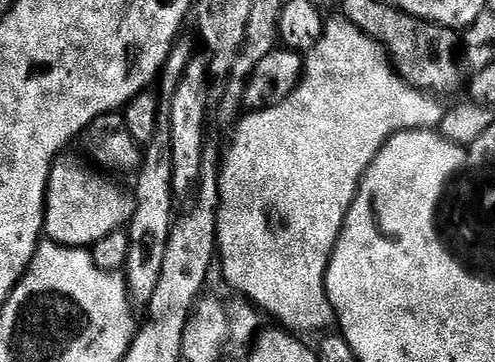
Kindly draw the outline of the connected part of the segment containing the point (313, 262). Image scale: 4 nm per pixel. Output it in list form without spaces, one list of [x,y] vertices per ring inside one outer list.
[[[335,16],[335,21],[325,22],[322,37],[316,43],[316,47],[310,50],[304,61],[304,78],[288,99],[284,99],[278,105],[259,108],[257,111],[247,112],[237,122],[238,130],[230,141],[230,150],[225,150],[224,164],[220,169],[218,190],[220,191],[220,203],[218,204],[218,253],[220,254],[220,269],[226,276],[226,281],[234,289],[243,293],[247,302],[253,303],[263,314],[271,313],[279,326],[285,327],[295,335],[307,335],[317,329],[326,329],[335,324],[334,309],[330,306],[330,300],[326,298],[326,272],[330,266],[330,260],[334,254],[334,248],[338,242],[340,231],[346,222],[346,212],[354,201],[356,191],[360,187],[363,175],[368,167],[376,159],[376,155],[386,145],[389,137],[395,137],[397,133],[403,133],[405,129],[434,129],[441,126],[444,105],[441,105],[437,96],[423,93],[420,89],[413,89],[407,85],[397,72],[392,68],[392,62],[386,55],[386,50],[378,42],[373,41],[368,35],[364,35],[358,28],[347,21],[345,17]]]

